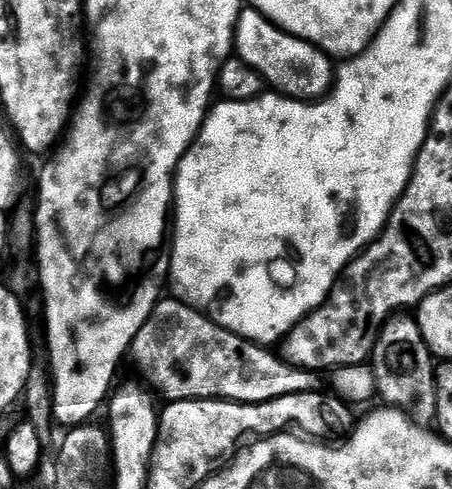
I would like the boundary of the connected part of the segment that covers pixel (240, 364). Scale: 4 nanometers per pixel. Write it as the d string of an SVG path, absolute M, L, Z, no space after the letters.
M173 297L163 298L154 307L150 319L132 336L138 363L146 375L154 378L153 390L167 400L220 399L234 403L264 403L285 395L317 392L315 372L295 367L278 359L273 350L241 339L218 327L199 311L184 309Z

